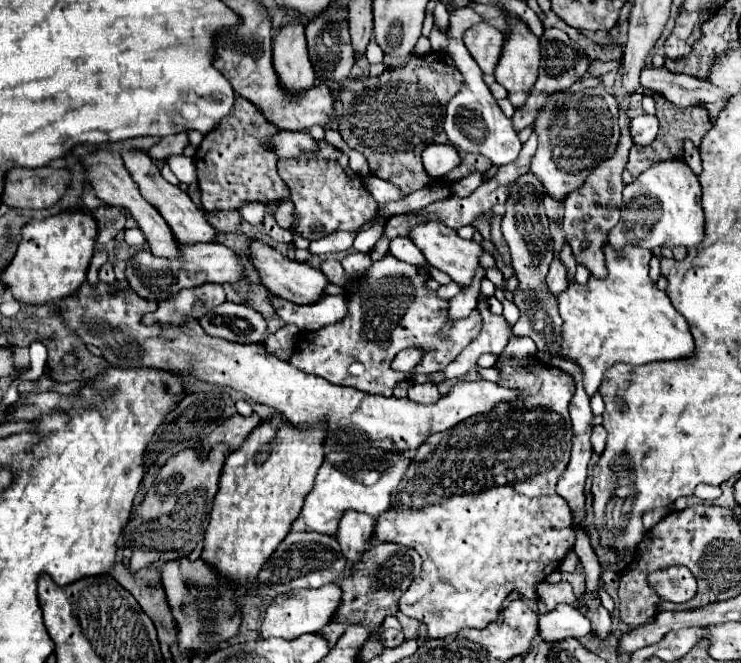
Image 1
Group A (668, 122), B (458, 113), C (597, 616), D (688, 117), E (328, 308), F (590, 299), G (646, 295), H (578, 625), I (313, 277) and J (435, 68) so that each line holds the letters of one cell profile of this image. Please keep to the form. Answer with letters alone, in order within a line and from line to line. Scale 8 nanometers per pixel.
A D
B
C
E
F G
H
I
J

